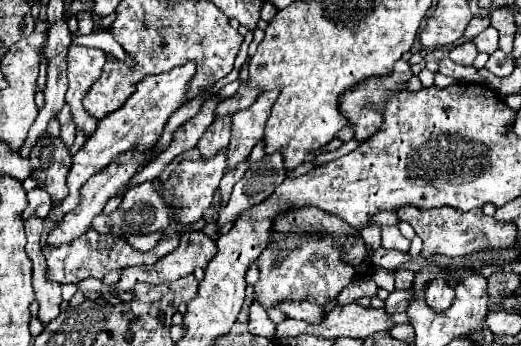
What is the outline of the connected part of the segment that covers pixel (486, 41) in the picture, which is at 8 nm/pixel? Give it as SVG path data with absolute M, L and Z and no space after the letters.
M488 27L478 37L474 37L472 43L478 47L478 51L492 53L494 49L498 49L498 31L494 27Z

